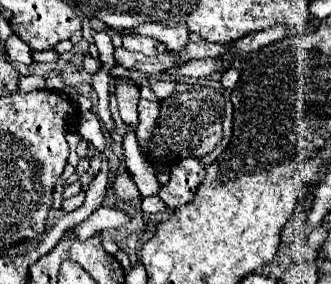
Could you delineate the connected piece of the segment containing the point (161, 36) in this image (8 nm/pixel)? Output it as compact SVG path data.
M144 24L140 28L134 28L134 30L118 30L120 34L124 32L138 32L138 34L144 34L144 36L150 36L158 42L162 42L166 46L166 50L180 50L188 44L188 28L184 26L174 26L174 28L168 28L168 26L162 26L162 24Z

